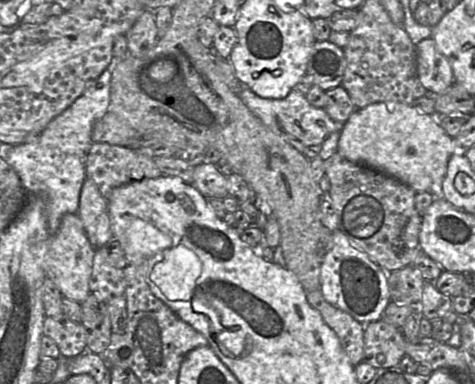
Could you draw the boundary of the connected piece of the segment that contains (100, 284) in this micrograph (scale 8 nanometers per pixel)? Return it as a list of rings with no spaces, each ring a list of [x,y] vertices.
[[[103,248],[96,249],[93,259],[89,289],[99,300],[108,300],[125,295],[126,279],[123,269],[110,265]]]

